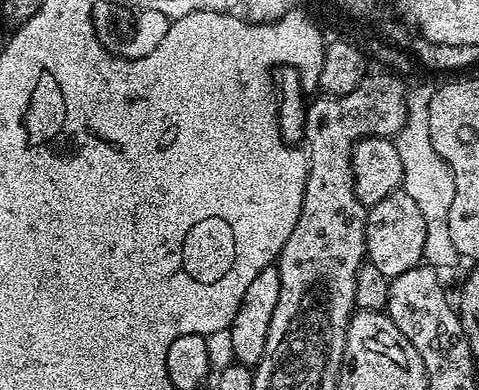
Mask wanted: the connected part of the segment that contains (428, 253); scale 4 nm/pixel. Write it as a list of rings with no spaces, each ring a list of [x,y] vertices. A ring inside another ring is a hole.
[[[428,85],[407,90],[406,123],[396,132],[395,140],[398,155],[402,158],[403,191],[410,195],[410,199],[414,199],[414,207],[422,210],[422,219],[426,223],[424,261],[437,271],[445,271],[444,269],[452,269],[456,264],[461,264],[462,258],[450,240],[450,203],[454,203],[454,175],[446,159],[438,155],[430,140],[430,99],[433,92],[433,86]]]

